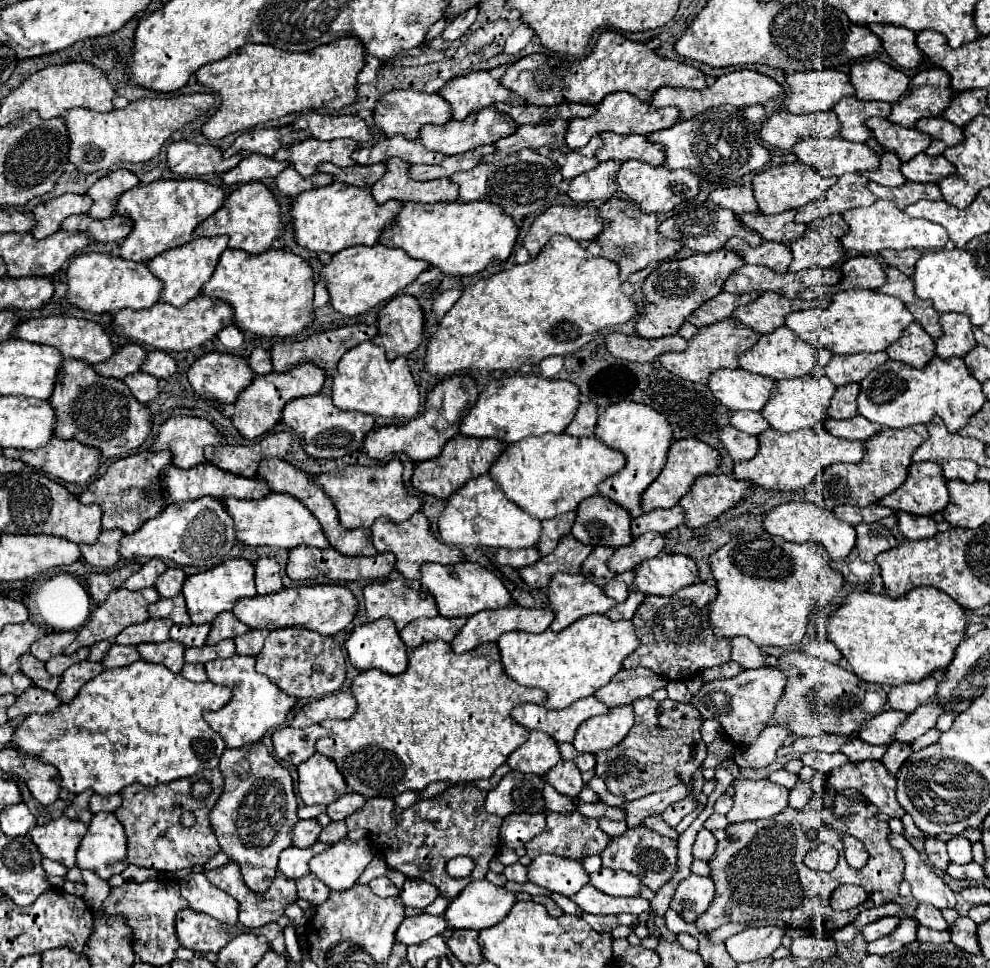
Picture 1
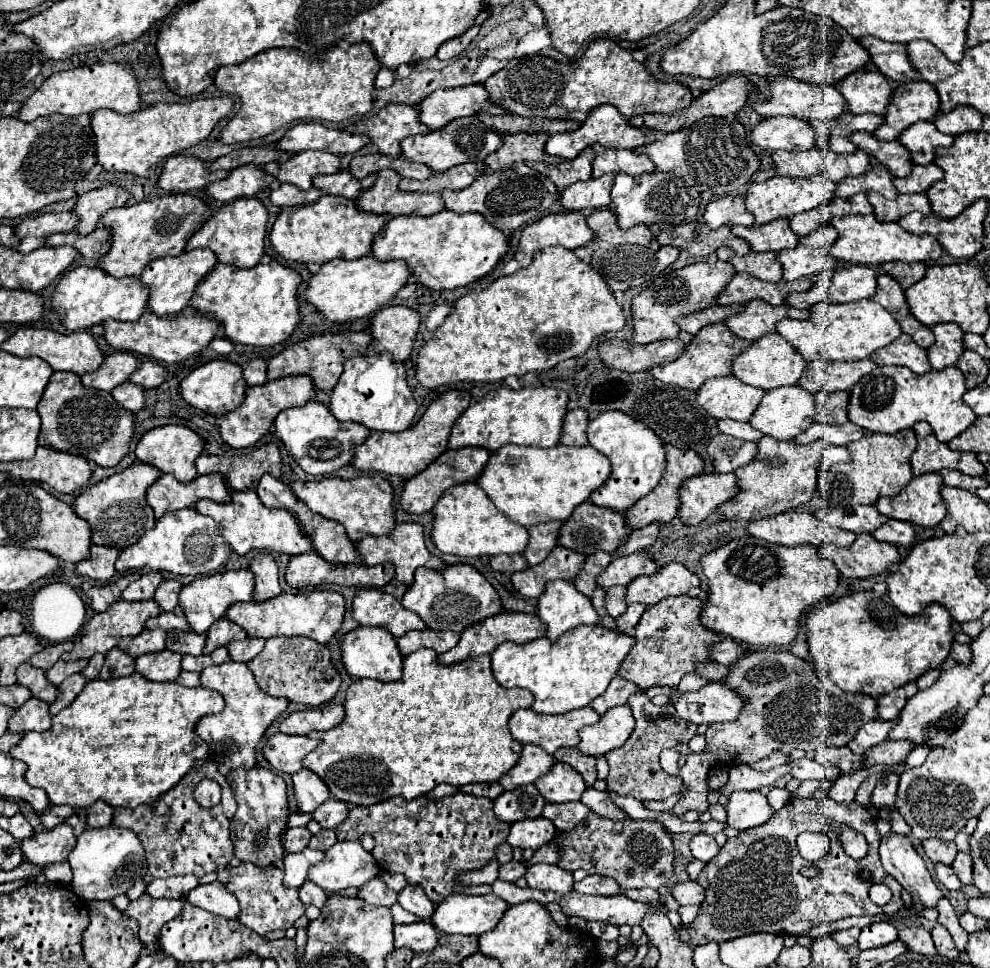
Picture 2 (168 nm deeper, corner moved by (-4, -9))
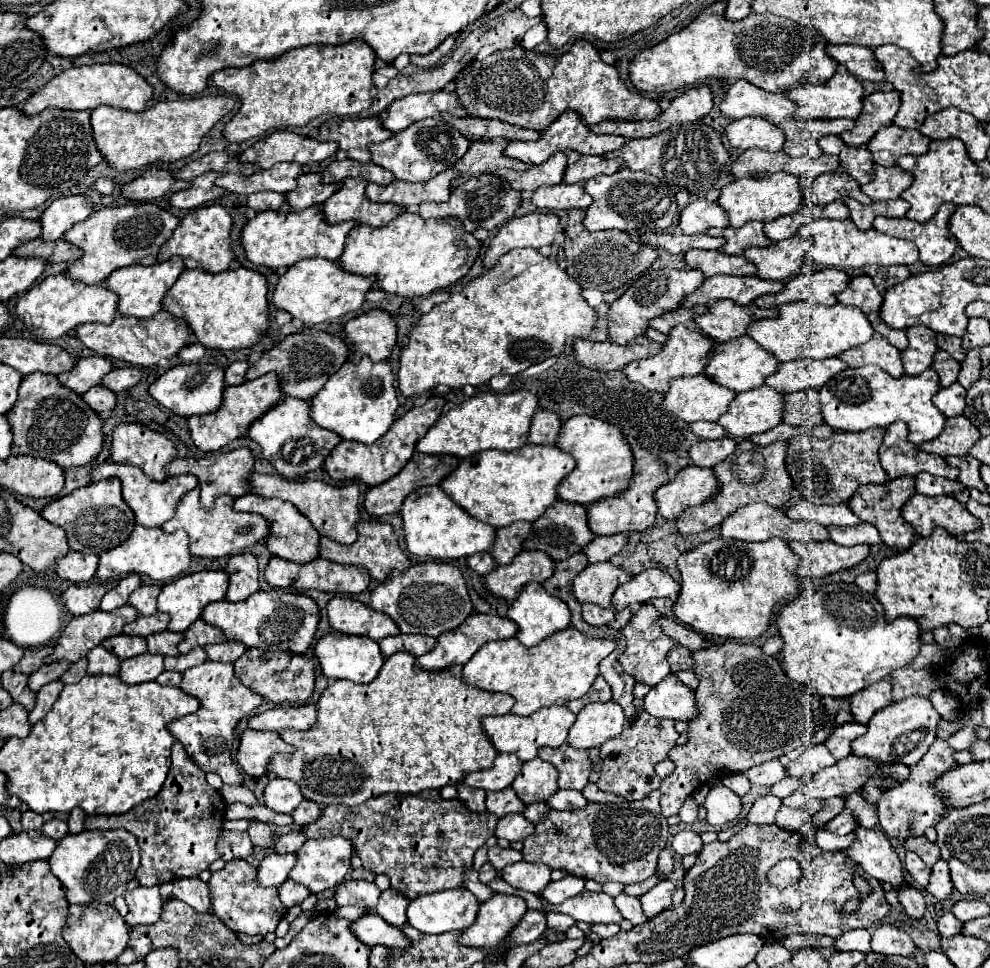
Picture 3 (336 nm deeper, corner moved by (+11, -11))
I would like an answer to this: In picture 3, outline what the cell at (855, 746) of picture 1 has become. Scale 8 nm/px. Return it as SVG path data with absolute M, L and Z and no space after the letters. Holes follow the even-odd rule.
M816 745L816 747L808 747L806 753L796 759L796 763L794 761L784 761L784 767L786 767L788 775L802 777L808 771L818 773L820 769L824 769L828 765L834 765L834 763L836 763L836 759L832 757L832 753L824 745Z

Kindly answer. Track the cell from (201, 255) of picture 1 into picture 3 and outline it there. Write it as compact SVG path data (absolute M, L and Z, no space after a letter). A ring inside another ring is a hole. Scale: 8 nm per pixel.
M170 257L164 263L154 263L150 267L142 267L142 265L130 265L130 267L122 267L112 271L112 275L104 281L104 285L114 291L118 295L118 311L122 315L132 315L136 319L148 319L152 315L156 315L162 309L162 297L164 293L174 285L174 281L178 279L178 275L184 271L184 261Z

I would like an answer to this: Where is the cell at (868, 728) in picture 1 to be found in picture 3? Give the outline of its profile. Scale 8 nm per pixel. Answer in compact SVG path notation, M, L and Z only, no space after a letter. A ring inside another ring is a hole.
M844 723L840 727L836 727L836 731L826 739L826 747L828 751L836 757L836 759L844 759L850 755L850 745L856 737L864 735L866 733L866 725L860 725L860 723Z

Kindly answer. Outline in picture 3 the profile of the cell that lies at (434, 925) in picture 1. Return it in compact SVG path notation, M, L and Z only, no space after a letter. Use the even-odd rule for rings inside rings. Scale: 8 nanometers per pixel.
M366 913L352 921L352 933L366 945L384 945L384 947L406 947L408 939L398 927L392 927L376 913Z

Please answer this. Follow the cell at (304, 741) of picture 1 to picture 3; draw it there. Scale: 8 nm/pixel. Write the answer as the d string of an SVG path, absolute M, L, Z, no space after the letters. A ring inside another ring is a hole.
M246 729L240 735L240 747L236 753L238 765L244 769L244 773L252 777L266 775L268 759L274 753L288 753L292 747L280 739L274 731L254 731Z

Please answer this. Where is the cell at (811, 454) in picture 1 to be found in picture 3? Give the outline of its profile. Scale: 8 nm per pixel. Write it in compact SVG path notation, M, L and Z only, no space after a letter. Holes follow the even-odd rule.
M748 439L738 443L736 451L714 467L714 475L720 483L718 493L710 501L684 511L684 515L676 519L678 533L686 535L686 533L706 531L714 525L720 525L724 517L728 517L736 509L754 501L762 501L772 507L782 507L790 499L790 489L792 489L792 479L786 471L784 459L786 459L786 443L772 443L766 447L756 447Z

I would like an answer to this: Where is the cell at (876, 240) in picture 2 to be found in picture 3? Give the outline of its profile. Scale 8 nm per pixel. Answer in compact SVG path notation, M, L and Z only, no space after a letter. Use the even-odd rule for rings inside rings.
M816 219L808 225L804 225L798 231L798 237L812 239L810 257L824 267L838 267L838 269L864 267L864 265L888 267L888 265L912 265L918 261L918 251L912 241L888 237L884 233L878 233L876 229L860 231L860 229L856 229L856 225L850 219L842 219L842 221Z

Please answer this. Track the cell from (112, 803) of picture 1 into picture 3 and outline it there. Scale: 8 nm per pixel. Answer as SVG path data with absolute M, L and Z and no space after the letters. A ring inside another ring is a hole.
M78 807L72 809L72 813L70 813L70 817L68 817L68 831L70 831L70 833L80 833L80 831L84 831L84 819L86 819L84 811L80 811Z

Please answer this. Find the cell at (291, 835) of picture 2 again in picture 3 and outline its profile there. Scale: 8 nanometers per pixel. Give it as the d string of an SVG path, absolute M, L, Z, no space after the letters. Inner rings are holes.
M250 819L250 827L248 827L248 835L252 839L254 845L260 845L260 847L272 847L272 843L278 839L274 835L274 829L268 825L268 823L262 823L258 819Z

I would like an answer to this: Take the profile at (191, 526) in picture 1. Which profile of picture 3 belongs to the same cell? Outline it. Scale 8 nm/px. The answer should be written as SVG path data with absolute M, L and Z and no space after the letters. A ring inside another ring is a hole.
M136 525L132 535L120 547L114 547L112 551L100 555L96 577L100 581L108 581L108 579L120 579L124 575L136 573L136 575L148 575L154 581L170 581L188 571L190 559L192 555L188 551L188 535L184 531L164 533L160 527L148 529Z

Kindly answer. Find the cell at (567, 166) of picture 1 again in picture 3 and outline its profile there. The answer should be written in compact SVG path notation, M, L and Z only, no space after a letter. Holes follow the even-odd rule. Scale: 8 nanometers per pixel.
M556 153L548 161L544 161L542 165L534 165L528 171L502 169L502 177L516 191L524 191L524 189L534 191L540 185L558 185L558 183L562 183L564 167L566 167L566 155Z

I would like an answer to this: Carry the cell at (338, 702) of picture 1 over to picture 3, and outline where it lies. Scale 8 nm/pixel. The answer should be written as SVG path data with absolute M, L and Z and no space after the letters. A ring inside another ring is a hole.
M276 705L248 719L250 729L268 729L268 731L308 729L312 727L312 723L316 723L314 705Z

